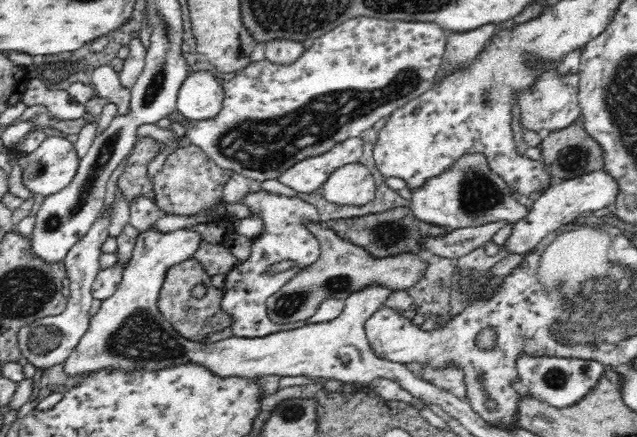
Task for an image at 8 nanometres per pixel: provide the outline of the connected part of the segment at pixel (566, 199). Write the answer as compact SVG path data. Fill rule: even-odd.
M604 169L579 176L573 180L557 181L556 184L542 192L541 196L530 206L526 215L514 222L509 238L501 245L499 254L512 256L527 256L527 254L539 246L547 234L556 235L560 232L560 226L569 224L583 212L595 212L609 204L616 202L618 187L616 182Z

